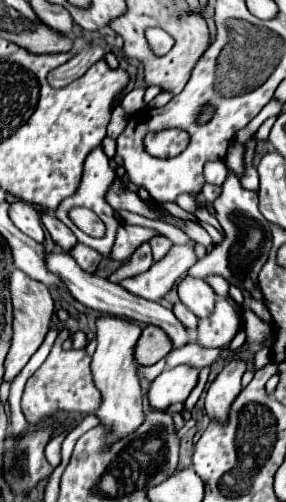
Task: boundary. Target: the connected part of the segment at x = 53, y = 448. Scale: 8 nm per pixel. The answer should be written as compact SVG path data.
M60 433L54 439L50 439L50 443L46 445L46 459L48 459L48 463L52 467L58 467L60 465L60 459L62 459L60 457L60 445L62 445L64 437L66 437L66 433Z

